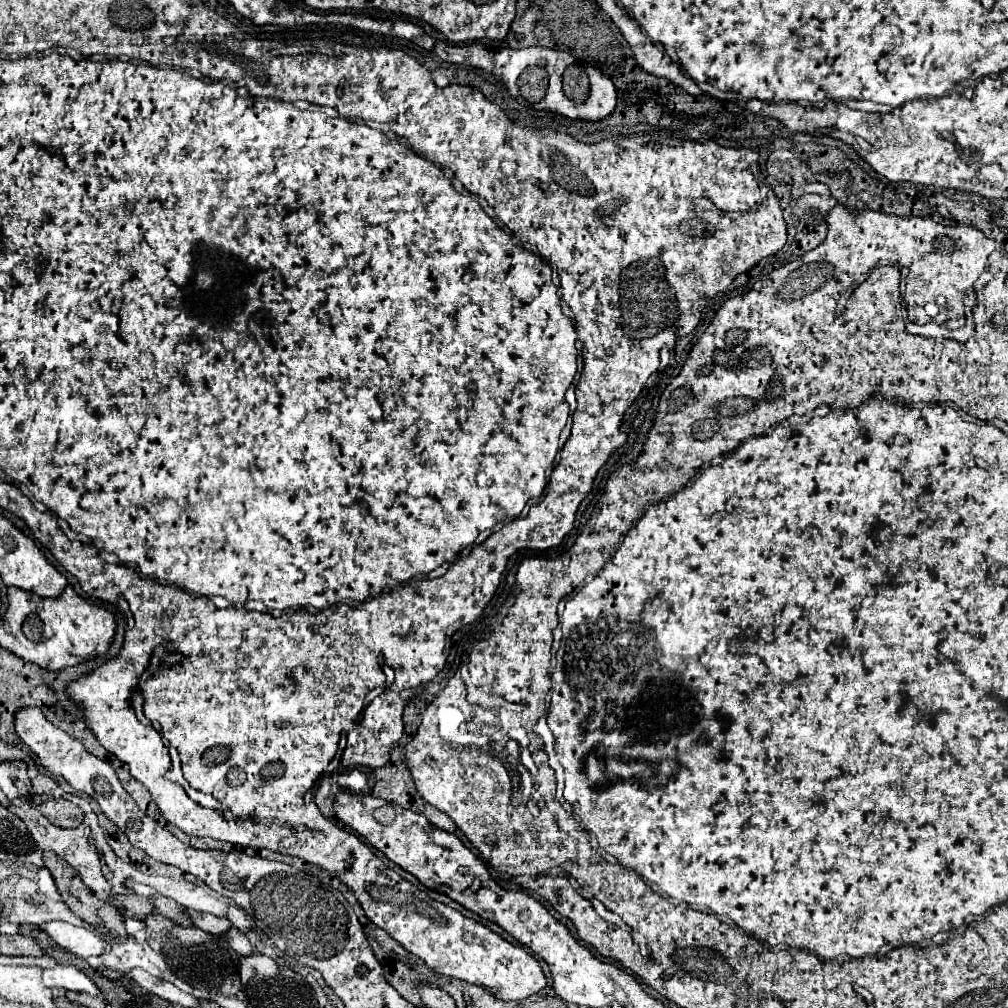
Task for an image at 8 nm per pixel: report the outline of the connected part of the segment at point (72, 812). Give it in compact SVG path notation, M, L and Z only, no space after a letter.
M49 798L41 804L43 816L59 828L77 828L83 822L83 812L65 798Z

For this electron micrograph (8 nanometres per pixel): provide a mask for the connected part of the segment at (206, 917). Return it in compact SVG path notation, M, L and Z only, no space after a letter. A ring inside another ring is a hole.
M203 912L193 914L191 922L193 922L195 928L201 928L201 930L205 930L209 934L215 934L215 936L221 936L231 928L231 922L227 918L213 916L213 914L203 914Z

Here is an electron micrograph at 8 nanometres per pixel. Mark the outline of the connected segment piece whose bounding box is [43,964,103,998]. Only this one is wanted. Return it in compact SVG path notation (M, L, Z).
M57 964L55 968L49 968L43 972L43 982L49 988L65 988L73 992L87 992L91 996L103 998L101 990L75 966L61 966Z

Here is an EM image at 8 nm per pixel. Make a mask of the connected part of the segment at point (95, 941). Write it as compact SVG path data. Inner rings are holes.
M47 922L45 932L57 942L57 946L79 958L101 956L107 950L107 942L99 934L67 922Z

